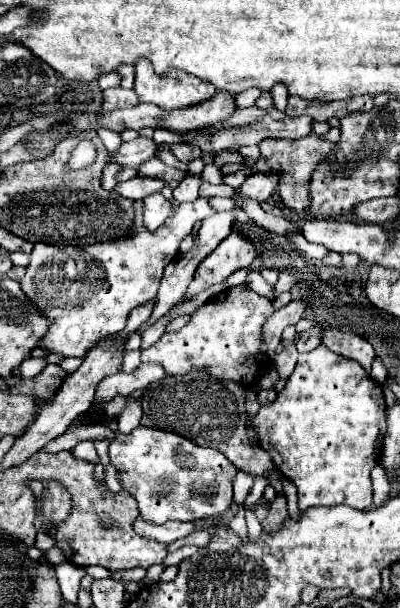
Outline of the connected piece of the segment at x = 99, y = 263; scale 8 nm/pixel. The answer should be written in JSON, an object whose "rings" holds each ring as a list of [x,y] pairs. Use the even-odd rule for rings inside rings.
{"rings":[[[199,197],[193,203],[181,203],[161,227],[149,231],[143,225],[143,203],[135,201],[135,225],[131,225],[131,233],[119,237],[119,241],[85,247],[35,243],[29,265],[25,267],[27,273],[19,285],[23,293],[35,301],[39,313],[51,321],[51,329],[37,347],[61,357],[85,357],[101,337],[121,331],[131,309],[157,293],[163,269],[179,253],[181,241],[191,233],[193,225],[209,217],[211,211],[207,199]]]}

